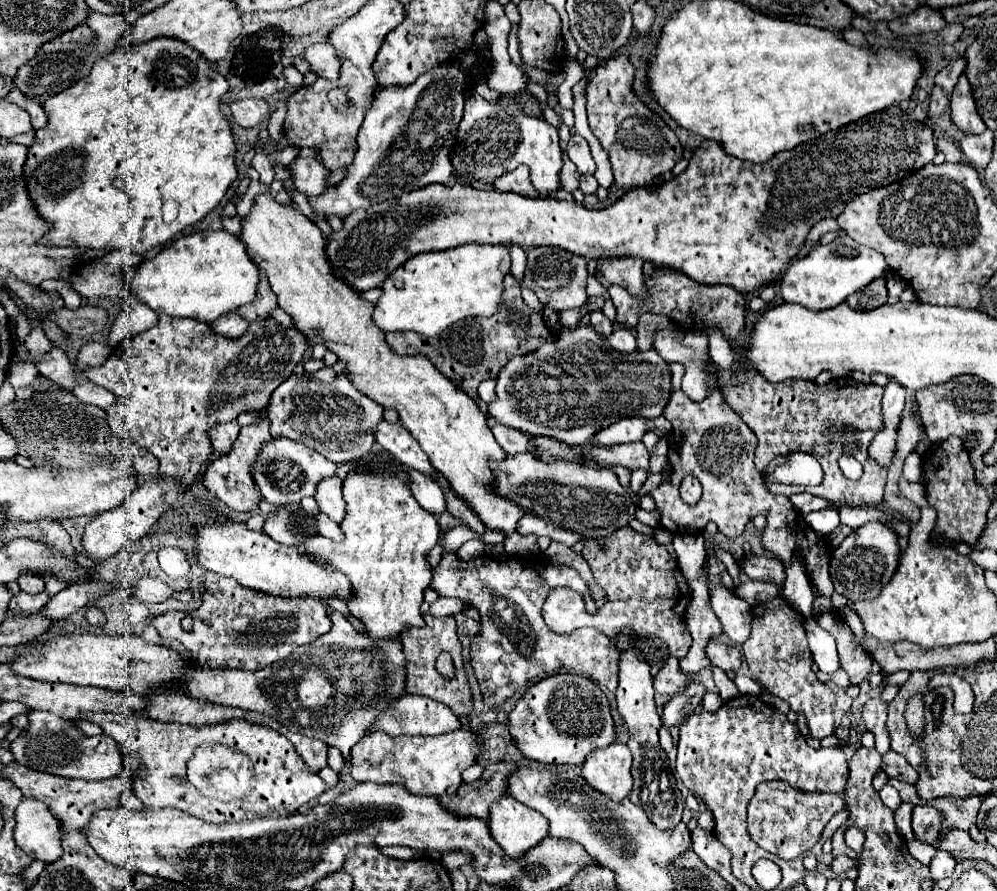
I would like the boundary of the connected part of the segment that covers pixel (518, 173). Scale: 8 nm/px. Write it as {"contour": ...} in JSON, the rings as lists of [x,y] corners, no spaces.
{"contour":[[[519,166],[513,172],[507,172],[507,174],[499,176],[495,180],[495,188],[499,192],[515,192],[515,194],[523,194],[523,196],[529,196],[529,198],[539,198],[537,190],[531,184],[527,166]]]}

